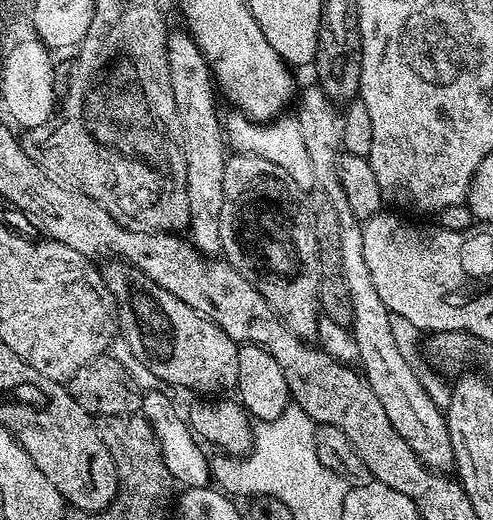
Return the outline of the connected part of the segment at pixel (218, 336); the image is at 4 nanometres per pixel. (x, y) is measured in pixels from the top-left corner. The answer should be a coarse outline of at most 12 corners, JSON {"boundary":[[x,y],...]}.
{"boundary":[[124,261],[120,338],[162,384],[236,388],[234,339]]}

